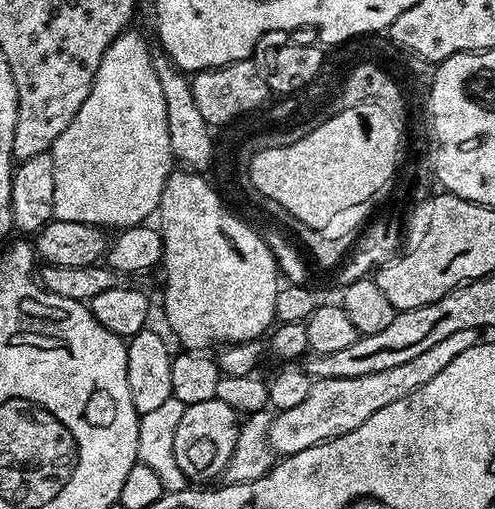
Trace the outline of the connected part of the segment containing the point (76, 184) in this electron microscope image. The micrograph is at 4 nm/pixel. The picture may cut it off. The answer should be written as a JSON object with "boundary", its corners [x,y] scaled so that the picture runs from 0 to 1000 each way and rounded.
{"boundary":[[[271,63],[246,65],[214,94],[190,149],[186,179],[178,179],[178,194],[170,194],[170,210],[154,218],[154,234],[145,234],[121,273],[113,273],[105,306],[113,344],[109,426],[115,432],[244,454],[301,436],[303,424],[319,418],[331,360],[347,338],[339,218],[331,185],[323,181],[323,155],[315,155],[307,132],[305,90],[295,90],[293,77]]]}

